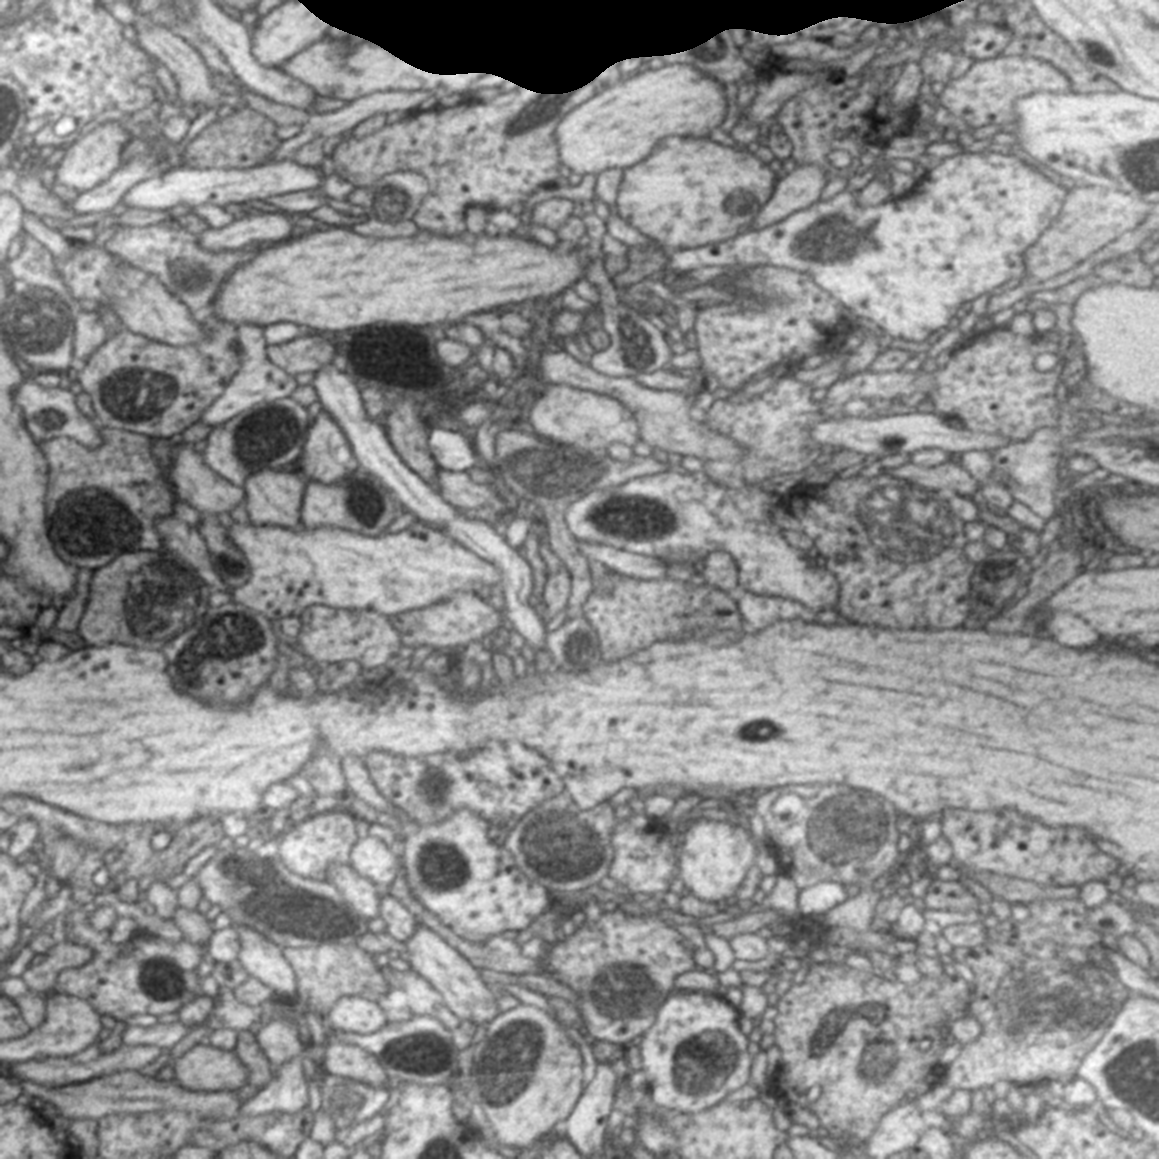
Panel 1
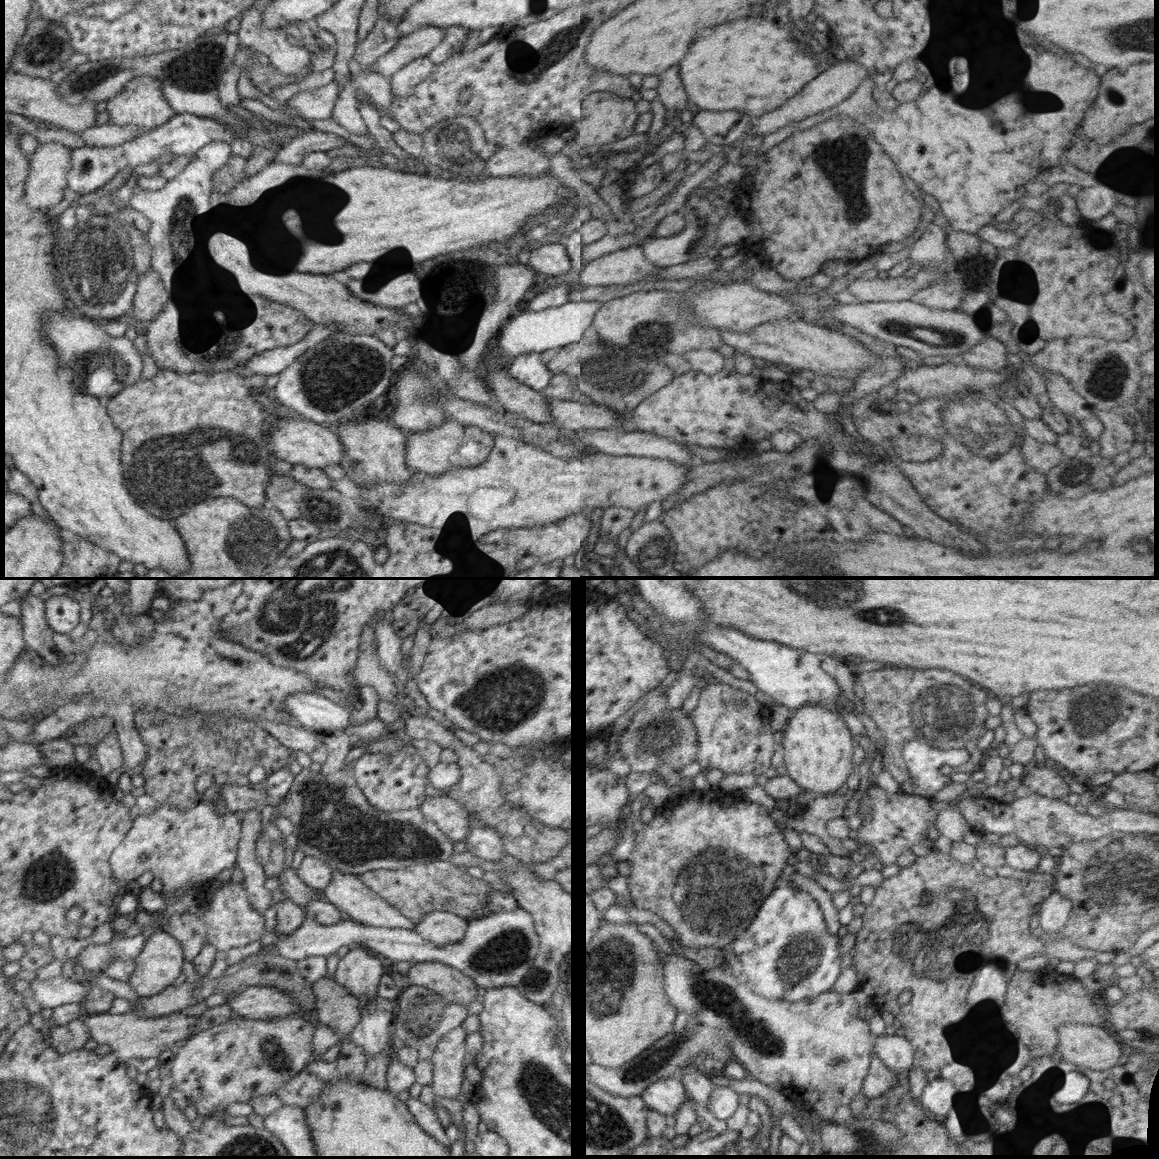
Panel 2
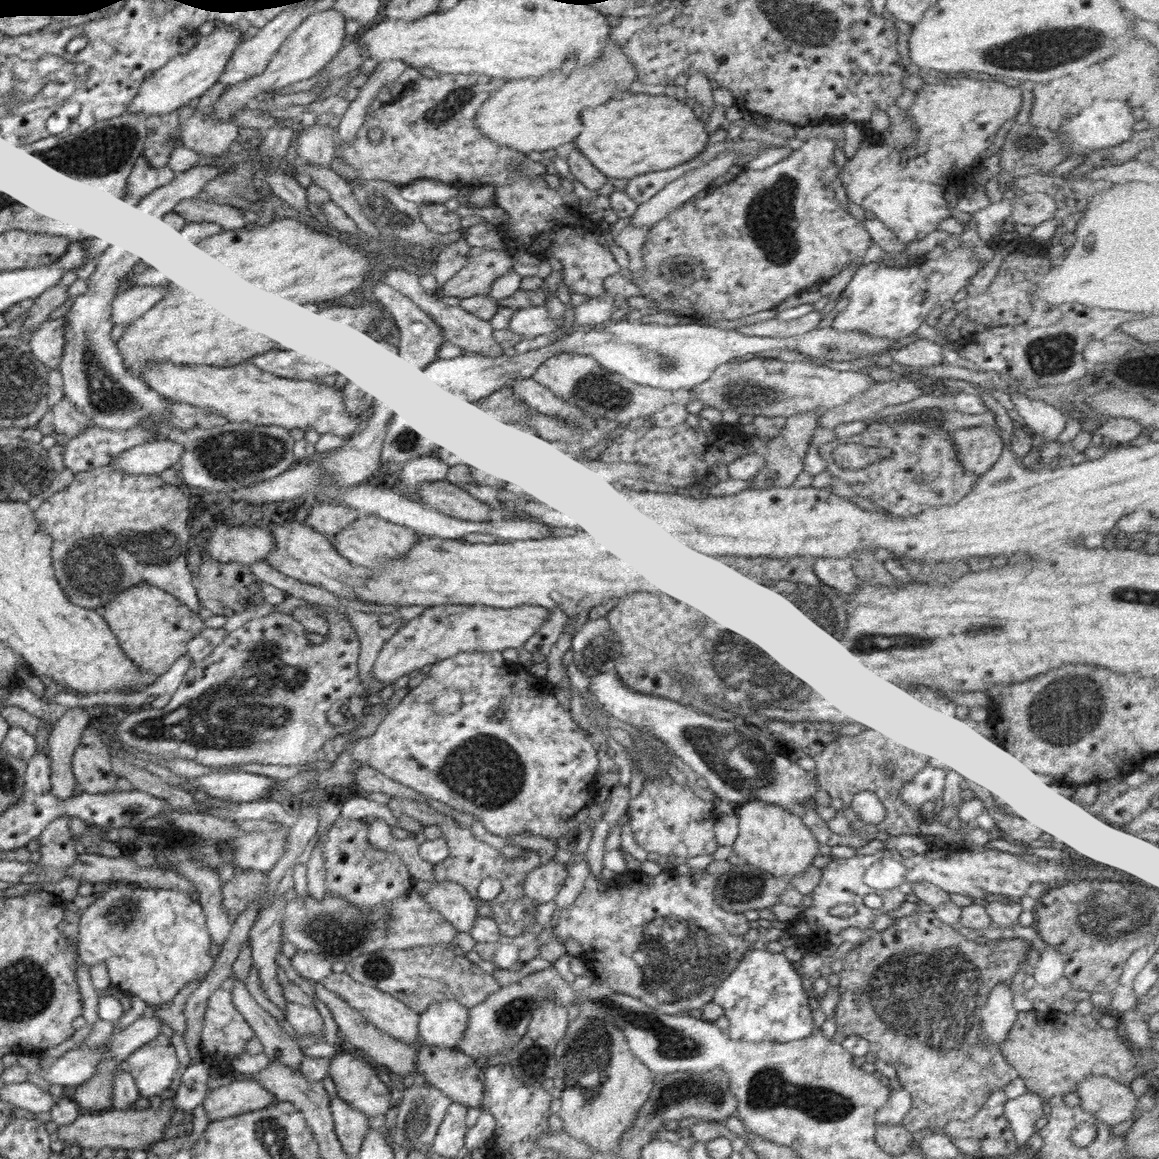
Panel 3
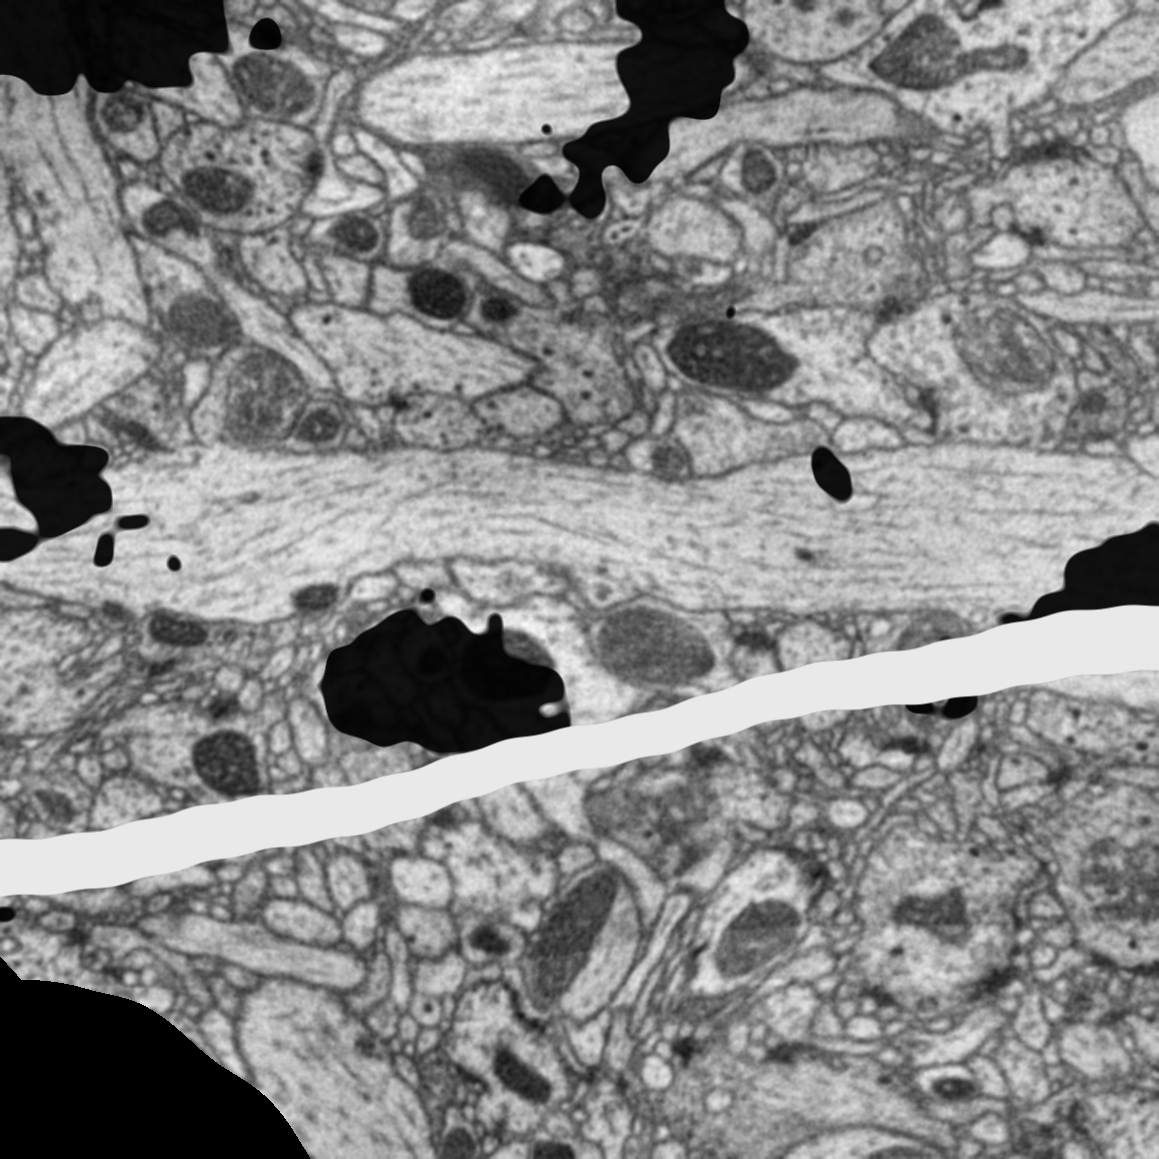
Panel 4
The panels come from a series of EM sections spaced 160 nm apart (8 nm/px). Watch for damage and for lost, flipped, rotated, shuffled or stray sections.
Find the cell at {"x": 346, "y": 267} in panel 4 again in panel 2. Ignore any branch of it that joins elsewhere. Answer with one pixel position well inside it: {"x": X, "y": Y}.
{"x": 375, "y": 454}

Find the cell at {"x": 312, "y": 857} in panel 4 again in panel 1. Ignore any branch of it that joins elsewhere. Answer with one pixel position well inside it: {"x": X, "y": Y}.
{"x": 248, "y": 1051}

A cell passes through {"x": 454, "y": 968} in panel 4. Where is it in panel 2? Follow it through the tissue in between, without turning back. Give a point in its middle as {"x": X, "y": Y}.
{"x": 425, "y": 1017}

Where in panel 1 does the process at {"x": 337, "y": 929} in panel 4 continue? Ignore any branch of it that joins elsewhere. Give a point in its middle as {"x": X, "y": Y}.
{"x": 204, "y": 1067}

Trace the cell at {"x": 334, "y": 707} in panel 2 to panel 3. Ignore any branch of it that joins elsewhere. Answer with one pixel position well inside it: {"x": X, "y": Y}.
{"x": 240, "y": 787}

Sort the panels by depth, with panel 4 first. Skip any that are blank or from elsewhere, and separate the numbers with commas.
4, 1, 2, 3

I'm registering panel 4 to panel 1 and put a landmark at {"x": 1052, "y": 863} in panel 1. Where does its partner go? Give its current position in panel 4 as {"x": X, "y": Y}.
{"x": 1126, "y": 744}

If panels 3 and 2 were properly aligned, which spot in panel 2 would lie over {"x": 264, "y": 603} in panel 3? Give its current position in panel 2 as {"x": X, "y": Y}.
{"x": 344, "y": 520}

